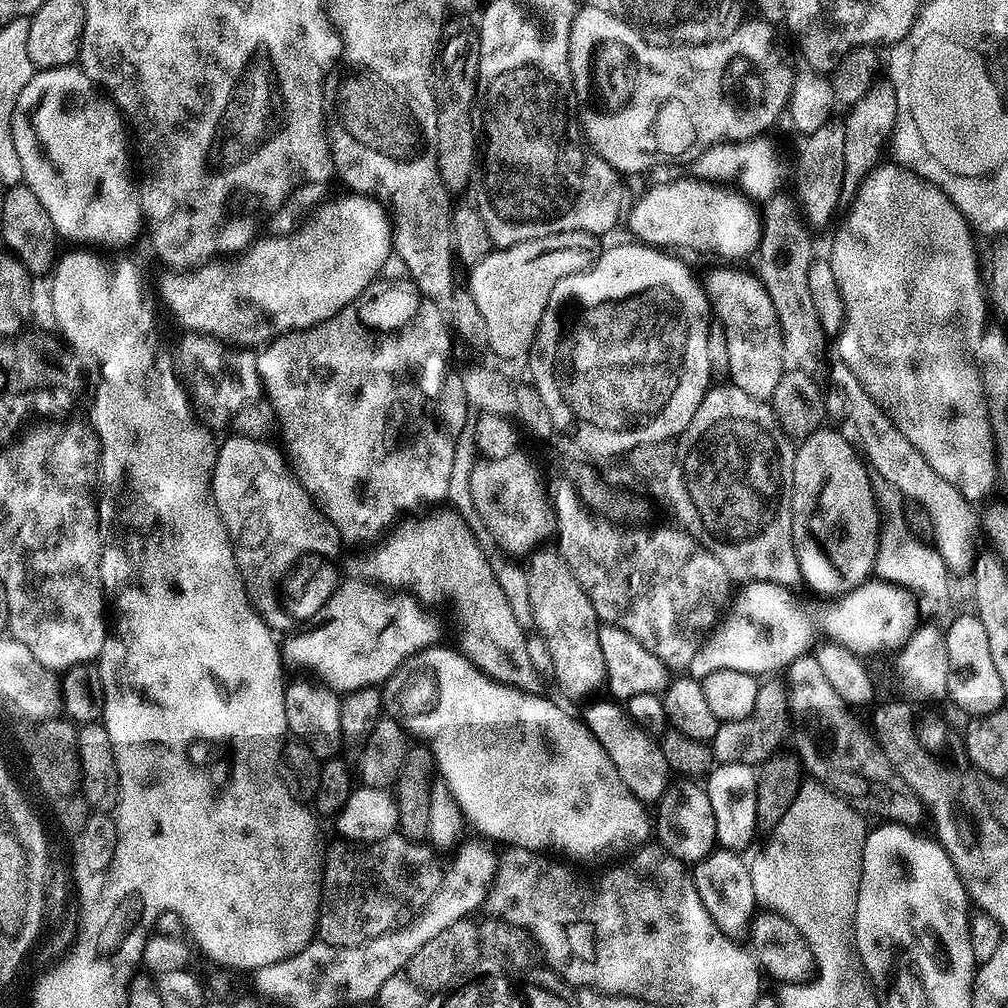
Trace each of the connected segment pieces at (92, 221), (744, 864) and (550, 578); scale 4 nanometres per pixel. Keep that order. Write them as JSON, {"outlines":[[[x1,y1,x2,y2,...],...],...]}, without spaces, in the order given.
{"outlines":[[[67,64,61,68,42,68,36,71,33,71,30,82,26,82,26,86,22,86,22,94,18,94,18,102,14,106,14,114,12,115,12,133,14,134,14,147,18,150,18,158,22,161,22,174,24,175,23,184,27,186,30,190,34,190,34,198,38,198,38,202,42,202,42,210,46,210,46,214,50,214,50,222,54,226,59,237,64,238,66,236,70,240,76,240,72,242,85,242,90,246,100,246,96,244,128,244,136,235,141,235,142,232,142,217,140,214,140,203,136,198,136,184,134,183,133,177,132,180,128,177,128,156,130,160,130,132,126,127,126,121,123,116,120,114,119,108,112,103,111,99,107,95,101,94,96,85,92,83,90,78,86,78,86,74,79,66,73,66,72,64]],[[717,847,706,858,691,865,690,875,694,882,694,890,698,890,698,898,702,898,702,906,706,906,706,914,714,918,718,930,733,938,749,931,752,917,758,911,754,894,754,878,747,859,743,860,739,851,731,848]],[[540,546,527,557,526,571,530,582,530,610,535,631,546,638,554,661,552,676,568,696,586,696,605,683,604,663,598,646,598,621,586,590,578,586,574,570,566,566,555,547]]]}

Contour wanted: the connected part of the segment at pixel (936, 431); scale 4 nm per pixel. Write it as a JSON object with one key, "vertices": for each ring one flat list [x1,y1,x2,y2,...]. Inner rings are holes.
{"vertices":[[896,162,883,163,860,184,854,194,856,201,848,212,848,217,840,226,836,237,832,240,832,253,830,259,834,270,834,279,838,282,838,290,844,295,847,320,843,332,838,337,840,343,839,359,843,360,850,370,862,382,862,386,882,406,882,410,906,434,906,438,930,462,930,466,946,482,950,482,964,495,965,501,984,500,992,492,992,483,998,480,998,459,994,451,994,435,992,417,990,415,990,403,986,395,984,383,981,380,981,369,974,363,970,355,970,348,964,345,964,328,968,332,976,332,984,324,984,319,990,310,989,301,986,299,986,284,980,281,980,260,976,257,976,244,972,241,973,229,963,214,956,209,954,202,947,197,942,190,936,188,931,182,922,179,911,169,901,166]]}

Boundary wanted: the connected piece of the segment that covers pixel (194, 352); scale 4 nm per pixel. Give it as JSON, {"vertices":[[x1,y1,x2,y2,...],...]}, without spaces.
{"vertices":[[185,335,178,352,178,372,186,385,192,406,205,428,217,430,233,423,261,399,262,381,256,365,257,353,244,346,225,344,213,336]]}

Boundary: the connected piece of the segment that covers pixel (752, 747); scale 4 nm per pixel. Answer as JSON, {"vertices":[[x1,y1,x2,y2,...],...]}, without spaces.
{"vertices":[[768,678,761,683,758,692,758,702,754,710,746,718,738,722,723,722,718,734,710,741,712,758,716,764,750,764,759,766,764,761,777,755,780,748,790,736,790,721,788,719,788,703,785,691,779,679]]}

